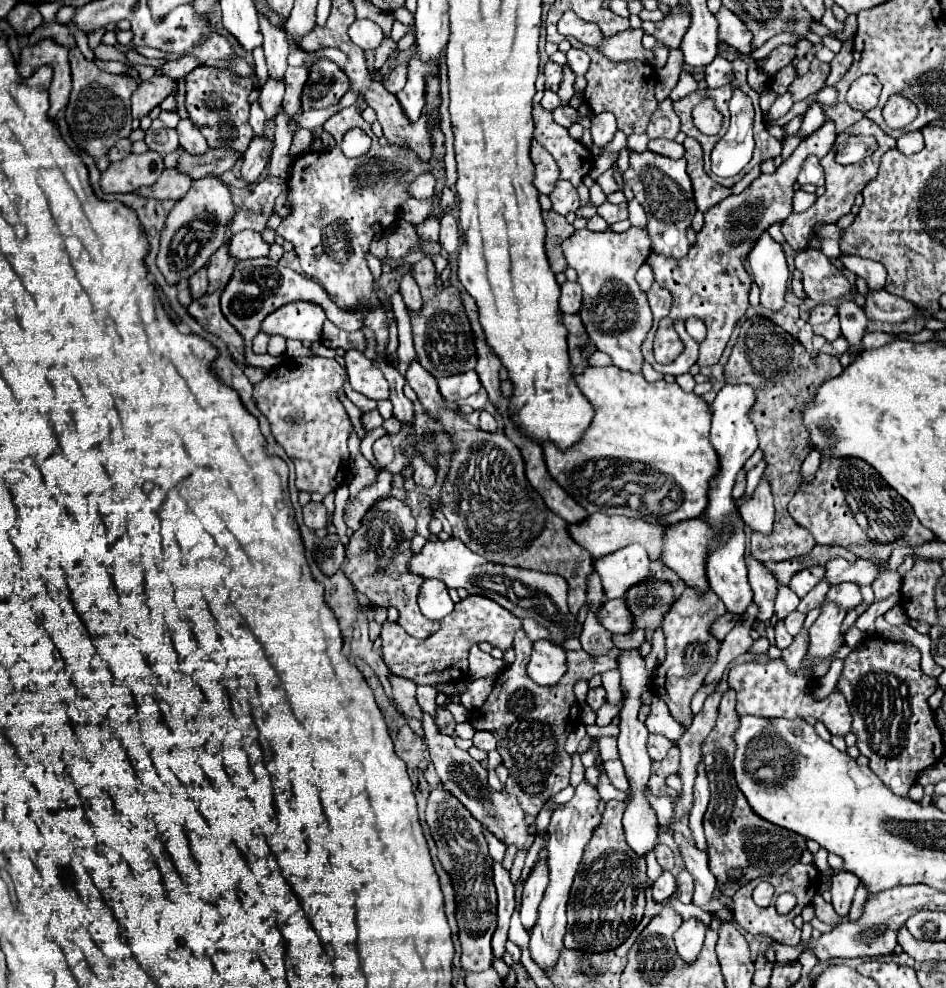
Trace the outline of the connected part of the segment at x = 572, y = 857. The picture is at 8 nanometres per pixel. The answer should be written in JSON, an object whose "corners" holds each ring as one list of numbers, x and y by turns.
{"corners":[[581,781,575,787,575,797,561,805,561,809,555,809,551,815,551,823,549,823,549,887,547,893,543,897,543,905,539,907,539,921,535,925,535,929,531,931,531,943,529,943,529,955,531,959,543,969,549,971,557,965,559,953,563,951,563,937,567,931,567,917,565,917,565,905,569,899,569,889,573,885,573,877,577,875,579,869,579,861,583,857,583,849,589,843,593,831,599,827,601,823,601,813,597,811,601,797,597,793,597,789,587,783]]}

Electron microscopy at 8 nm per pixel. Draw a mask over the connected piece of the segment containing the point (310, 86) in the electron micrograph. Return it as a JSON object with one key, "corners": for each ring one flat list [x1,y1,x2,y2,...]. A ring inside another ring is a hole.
{"corners":[[319,57,319,61,309,69,309,79,301,93,301,109,323,109,335,105,347,93,347,75,327,57]]}

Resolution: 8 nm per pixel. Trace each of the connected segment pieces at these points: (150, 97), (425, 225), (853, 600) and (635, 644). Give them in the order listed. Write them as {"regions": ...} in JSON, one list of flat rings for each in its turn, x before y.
{"regions":[[[153,75,147,81,141,81,137,91,131,97,133,117,141,119,149,115,153,107,157,107,165,97,169,97,177,89,177,83,167,75]],[[429,217,425,219,421,225,415,227,417,229,417,235,423,239,423,241,437,241,437,231,439,231,439,221]],[[843,583,843,585,837,585,837,587,831,587,829,589,827,601,835,601,845,611,849,611,849,609,857,607,863,601,863,597,861,597,859,585,855,585,855,583]],[[635,631,629,635,613,635,613,643,619,649,639,649,645,641,649,641,645,631]]]}

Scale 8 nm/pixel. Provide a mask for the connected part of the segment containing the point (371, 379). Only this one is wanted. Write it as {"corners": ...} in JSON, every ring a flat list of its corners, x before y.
{"corners":[[351,349,345,353,345,363,347,363,349,383,355,391,359,391,365,397,375,399,375,401,389,399,387,379,375,361,371,361,363,353]]}

